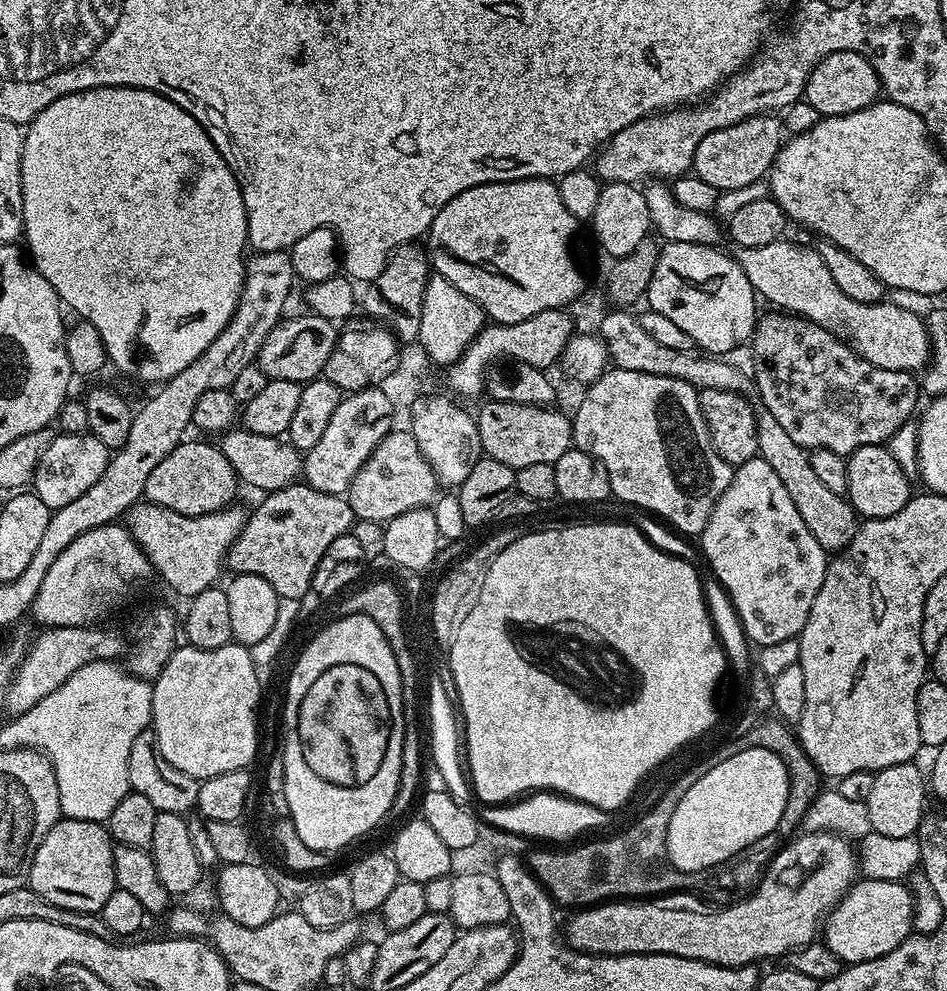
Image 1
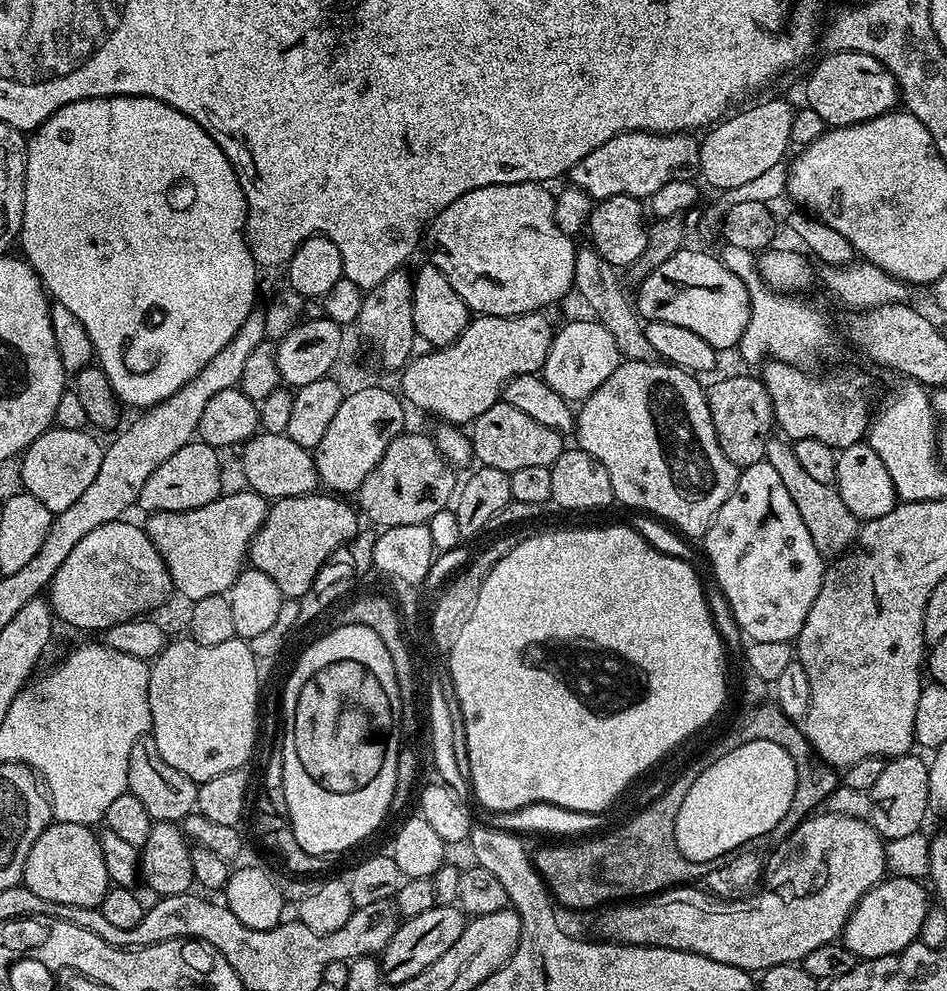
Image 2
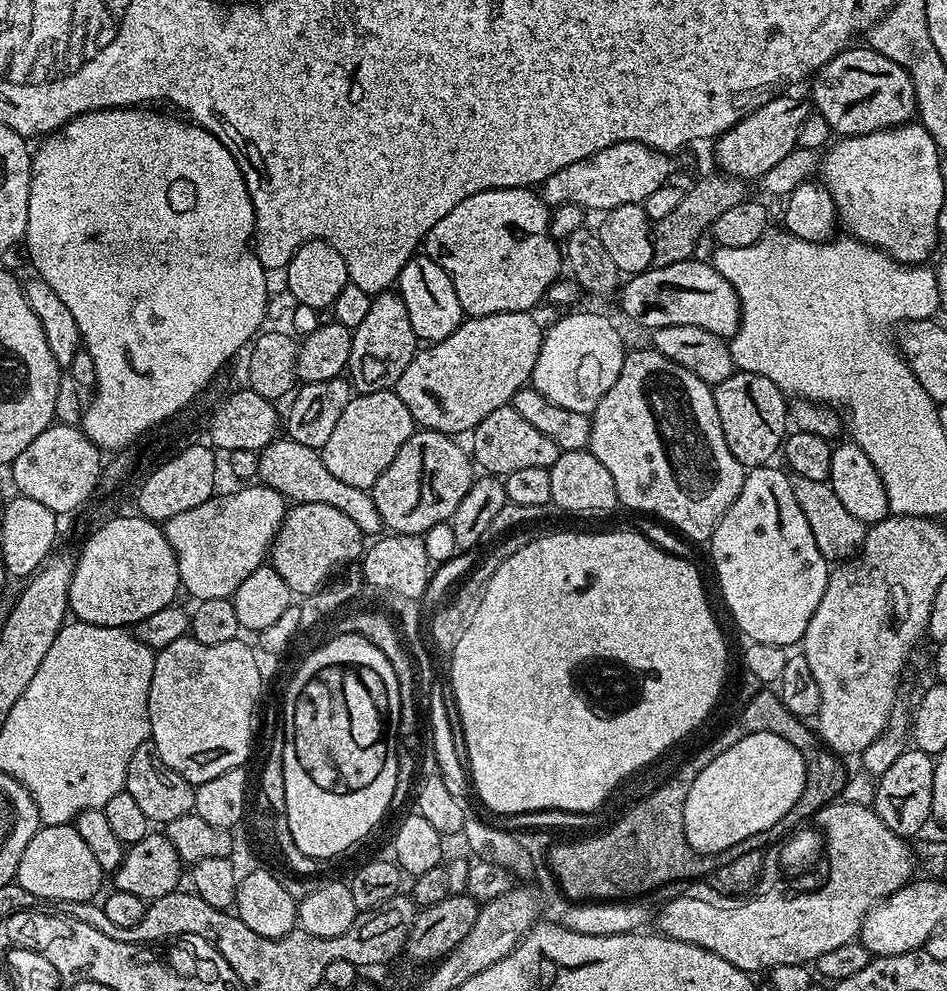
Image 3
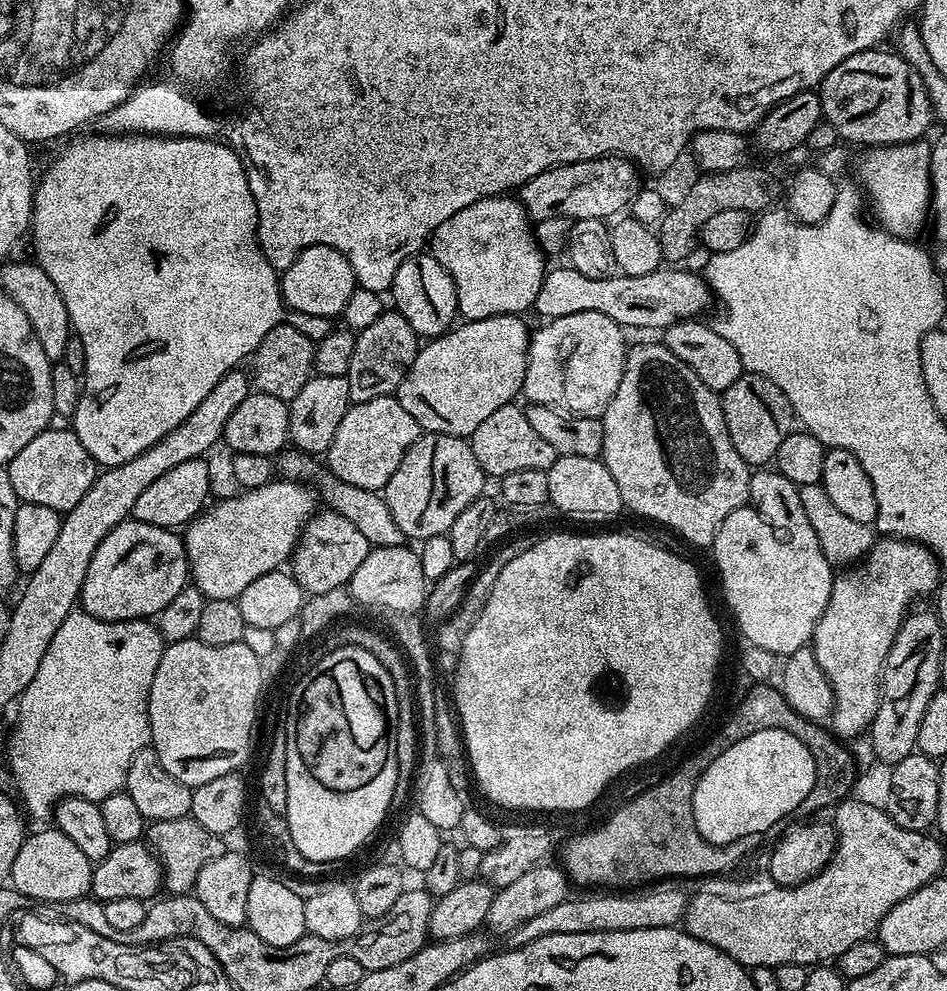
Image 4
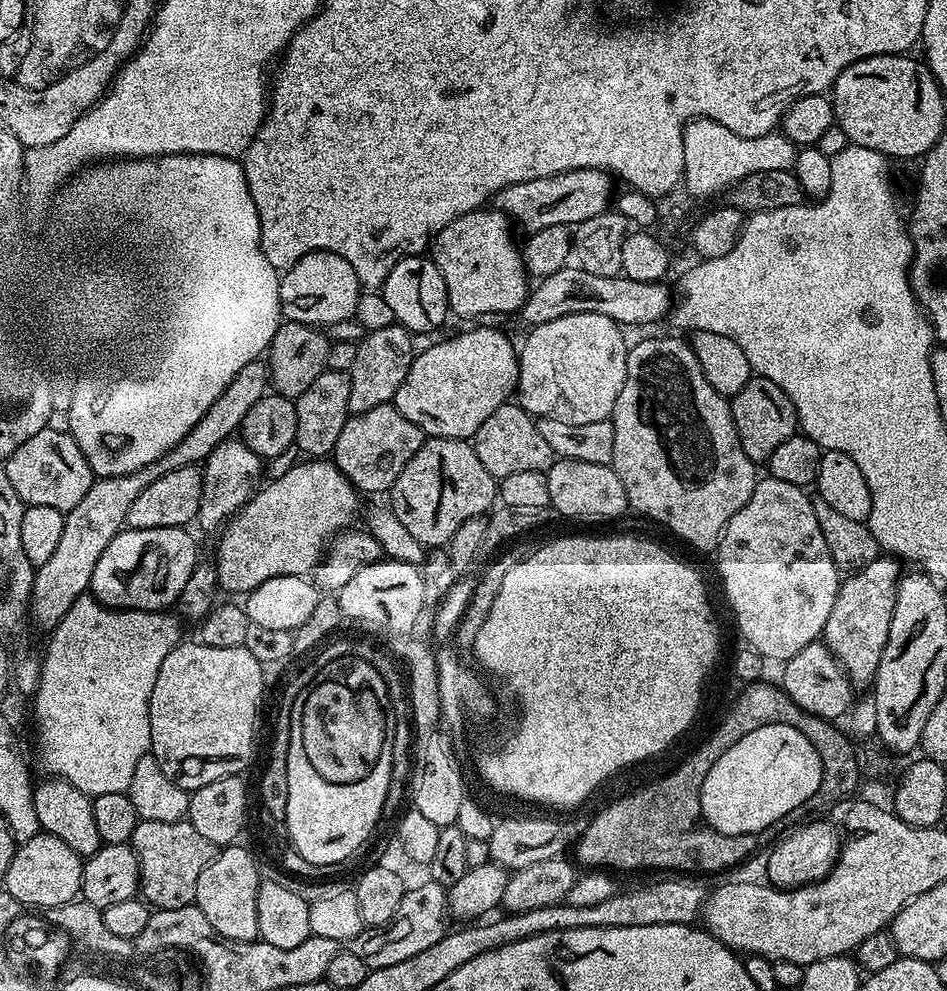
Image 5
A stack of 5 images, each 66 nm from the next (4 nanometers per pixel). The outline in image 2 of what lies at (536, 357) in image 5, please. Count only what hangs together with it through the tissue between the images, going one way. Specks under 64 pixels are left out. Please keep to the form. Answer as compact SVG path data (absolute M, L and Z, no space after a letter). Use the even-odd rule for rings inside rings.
M574 320L553 335L542 369L542 378L569 402L582 402L610 376L621 361L617 344L609 330L598 320Z

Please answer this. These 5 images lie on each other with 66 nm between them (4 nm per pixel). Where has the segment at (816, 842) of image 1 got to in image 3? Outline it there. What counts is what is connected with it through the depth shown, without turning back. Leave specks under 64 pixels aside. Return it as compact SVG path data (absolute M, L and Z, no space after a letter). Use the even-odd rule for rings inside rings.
M844 799L819 808L814 824L824 840L824 872L818 873L817 876L797 875L791 881L792 888L772 888L761 896L753 895L739 902L711 904L704 896L676 896L661 906L657 916L655 913L655 931L661 936L669 936L690 946L702 946L702 950L710 950L718 954L718 958L726 958L730 966L738 966L738 970L749 974L764 971L767 973L773 968L787 964L811 965L829 950L846 946L846 942L857 939L862 922L872 907L913 879L913 849L908 849L909 841L905 837L894 834L894 830L890 830L890 826L886 826L886 822L878 818L875 808L852 804Z

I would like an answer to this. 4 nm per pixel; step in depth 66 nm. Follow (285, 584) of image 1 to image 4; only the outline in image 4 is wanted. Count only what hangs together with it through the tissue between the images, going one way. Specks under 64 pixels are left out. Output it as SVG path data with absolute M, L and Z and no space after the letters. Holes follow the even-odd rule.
M320 510L300 532L300 541L296 543L290 561L290 572L309 597L323 594L345 587L351 581L354 570L362 566L369 551L366 537L354 527L350 518L342 518L342 514L331 510Z

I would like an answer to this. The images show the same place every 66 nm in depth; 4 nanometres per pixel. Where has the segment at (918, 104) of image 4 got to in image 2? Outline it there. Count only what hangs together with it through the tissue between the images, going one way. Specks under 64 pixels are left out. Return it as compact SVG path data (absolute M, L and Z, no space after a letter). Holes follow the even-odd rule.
M834 52L825 57L809 74L804 96L808 99L805 100L807 107L813 108L829 129L866 122L897 107L900 90L896 87L896 79L878 58L870 58L865 52Z

